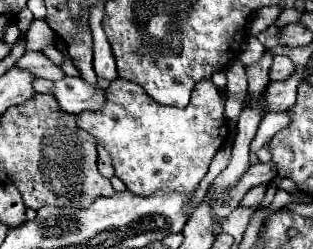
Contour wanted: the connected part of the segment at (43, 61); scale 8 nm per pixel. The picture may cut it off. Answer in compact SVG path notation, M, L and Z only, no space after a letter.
M26 52L18 62L16 62L18 68L26 68L30 70L36 78L46 78L46 80L58 80L58 78L64 78L66 74L62 72L60 66L56 66L46 54L42 52Z

